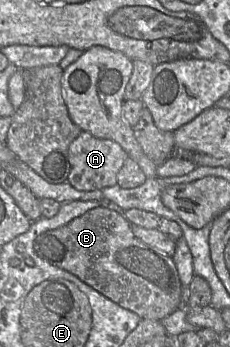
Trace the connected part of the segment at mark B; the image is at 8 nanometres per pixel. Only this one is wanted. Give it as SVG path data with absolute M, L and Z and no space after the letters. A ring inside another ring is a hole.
M101 206L91 209L62 227L40 234L34 241L34 249L41 258L75 275L141 319L161 321L180 307L182 283L173 258L139 240L132 232L131 223L116 211Z

